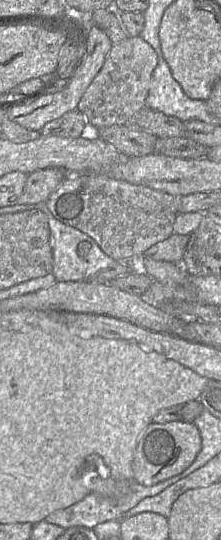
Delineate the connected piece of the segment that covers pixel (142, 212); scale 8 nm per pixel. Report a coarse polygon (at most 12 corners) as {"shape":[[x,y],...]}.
{"shape":[[67,173],[46,203],[110,258],[174,234],[178,198]]}

